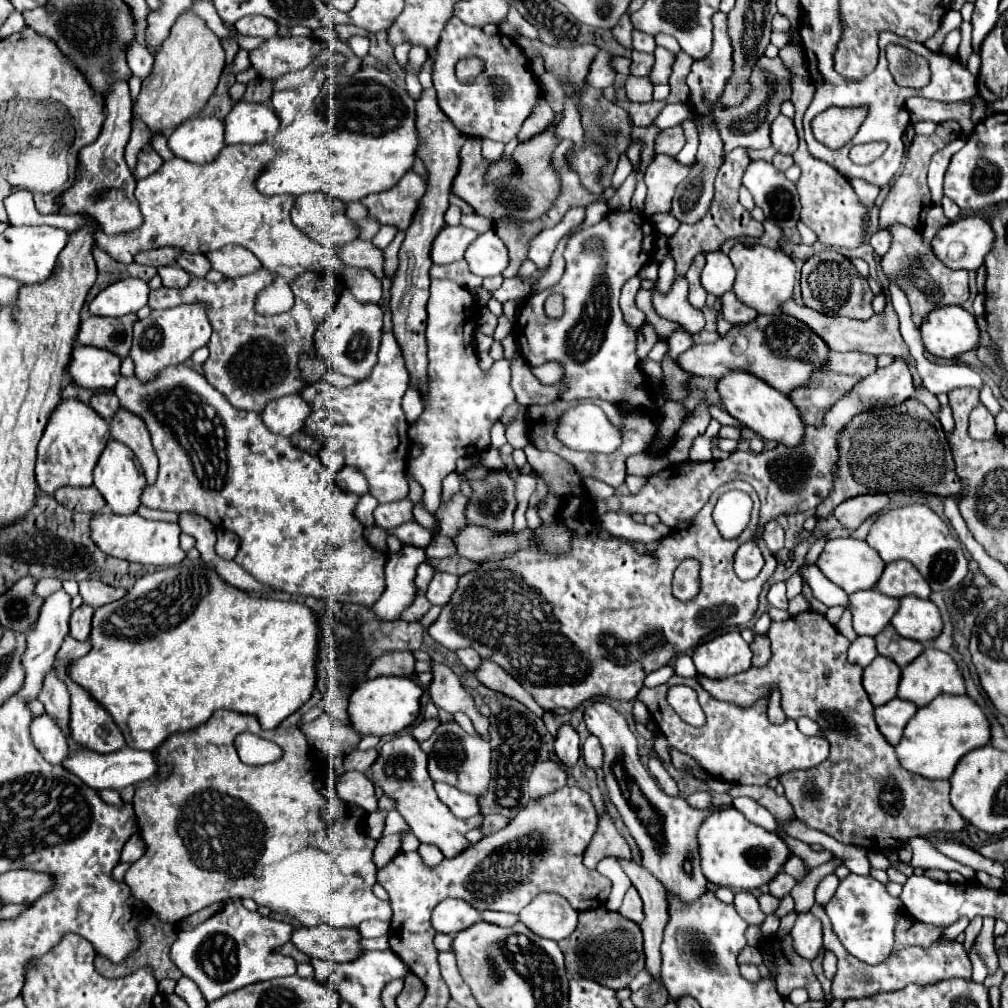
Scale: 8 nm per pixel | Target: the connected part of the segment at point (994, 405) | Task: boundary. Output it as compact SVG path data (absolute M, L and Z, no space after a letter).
M983 385L983 387L981 387L981 403L987 405L987 407L991 407L991 413L993 413L993 415L995 415L997 409L1001 409L1001 405L999 405L999 401L993 397L989 385Z

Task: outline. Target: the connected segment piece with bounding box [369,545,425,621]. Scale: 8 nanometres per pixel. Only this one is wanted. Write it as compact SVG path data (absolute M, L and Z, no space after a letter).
M405 545L399 553L389 555L385 565L387 589L381 599L369 607L377 621L397 621L401 613L415 601L419 595L415 575L421 559L425 559L425 551L409 545Z

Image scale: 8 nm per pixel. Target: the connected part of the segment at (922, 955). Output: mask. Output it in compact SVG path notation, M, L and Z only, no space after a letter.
M813 905L811 913L815 917L819 917L821 925L823 925L823 941L831 943L833 949L839 949L839 969L833 977L833 997L835 999L861 999L861 997L873 997L877 993L891 993L891 991L899 991L905 989L907 985L915 983L915 985L935 985L939 981L945 979L971 979L971 961L963 949L961 943L949 941L949 939L939 939L937 945L933 945L931 949L921 949L921 947L905 947L899 951L893 951L889 961L883 961L881 965L865 965L863 961L857 961L853 955L845 953L843 945L837 941L837 935L831 931L829 925L829 917L825 913L825 909L821 905Z

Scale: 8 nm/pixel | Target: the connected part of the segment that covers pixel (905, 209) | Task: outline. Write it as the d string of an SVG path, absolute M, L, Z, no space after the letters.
M945 121L939 123L935 133L929 137L915 137L909 151L907 151L907 161L905 161L905 169L903 173L897 177L897 181L891 185L891 191L887 193L883 205L881 205L881 215L879 215L879 229L889 229L895 223L907 225L911 229L921 229L925 223L925 217L931 209L931 193L929 193L929 185L927 185L927 165L929 159L935 151L943 149L945 145L951 143L951 133L953 135L961 135L961 127L957 121Z

